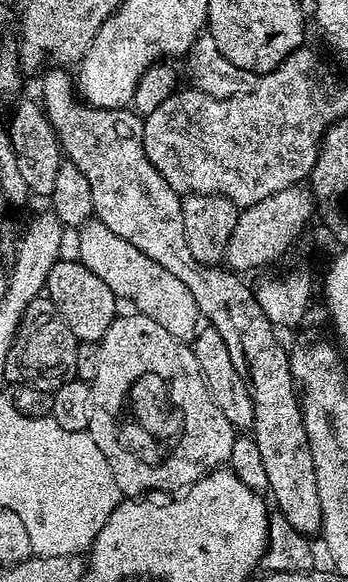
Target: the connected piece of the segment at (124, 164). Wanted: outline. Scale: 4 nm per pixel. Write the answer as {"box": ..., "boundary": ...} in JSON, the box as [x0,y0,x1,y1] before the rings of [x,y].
{"box":[39,68,322,535],"boundary":[[[48,68],[43,71],[39,97],[67,161],[73,162],[78,172],[90,180],[93,215],[115,236],[128,240],[186,284],[197,301],[199,317],[222,336],[226,352],[230,352],[230,360],[250,392],[250,437],[258,444],[266,489],[272,493],[274,506],[276,501],[275,509],[286,516],[298,532],[319,535],[322,504],[318,500],[314,462],[310,456],[304,414],[300,410],[298,387],[290,372],[289,351],[280,347],[276,339],[277,327],[273,326],[266,312],[262,312],[255,289],[247,286],[239,273],[216,264],[199,262],[190,256],[186,232],[182,228],[182,198],[168,187],[146,156],[144,118],[132,108],[101,110],[99,106],[78,100],[73,75],[64,70],[67,69]]]}

